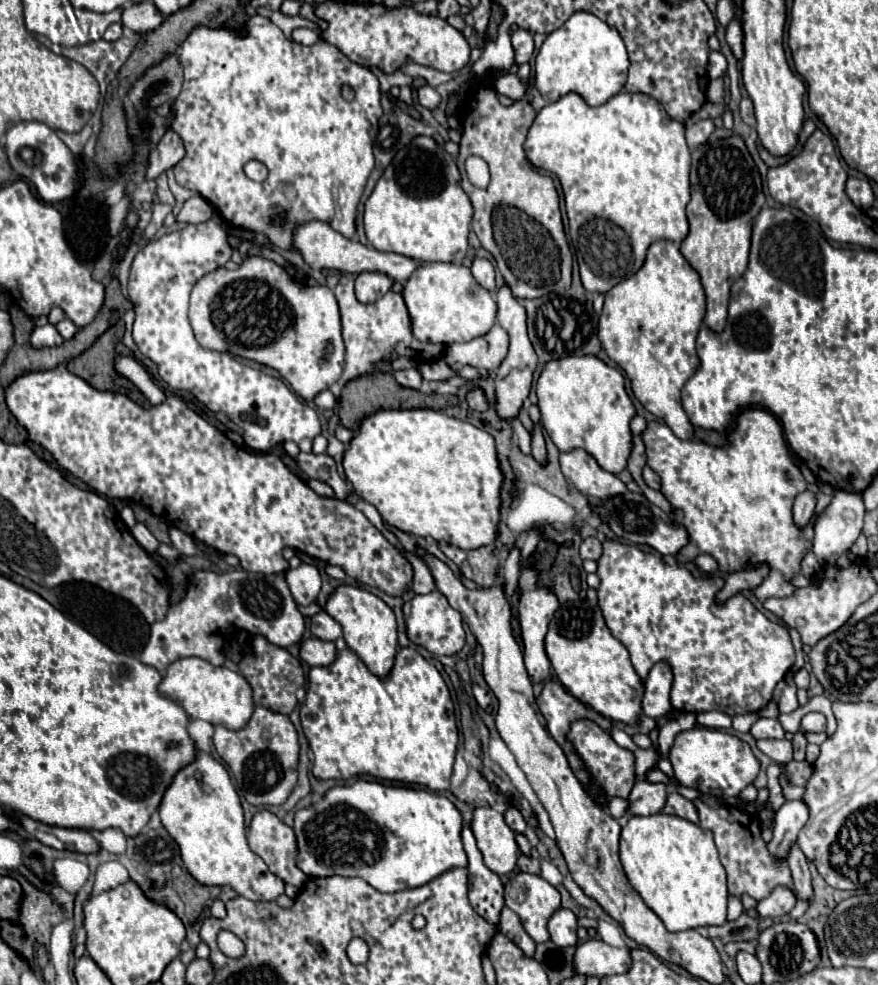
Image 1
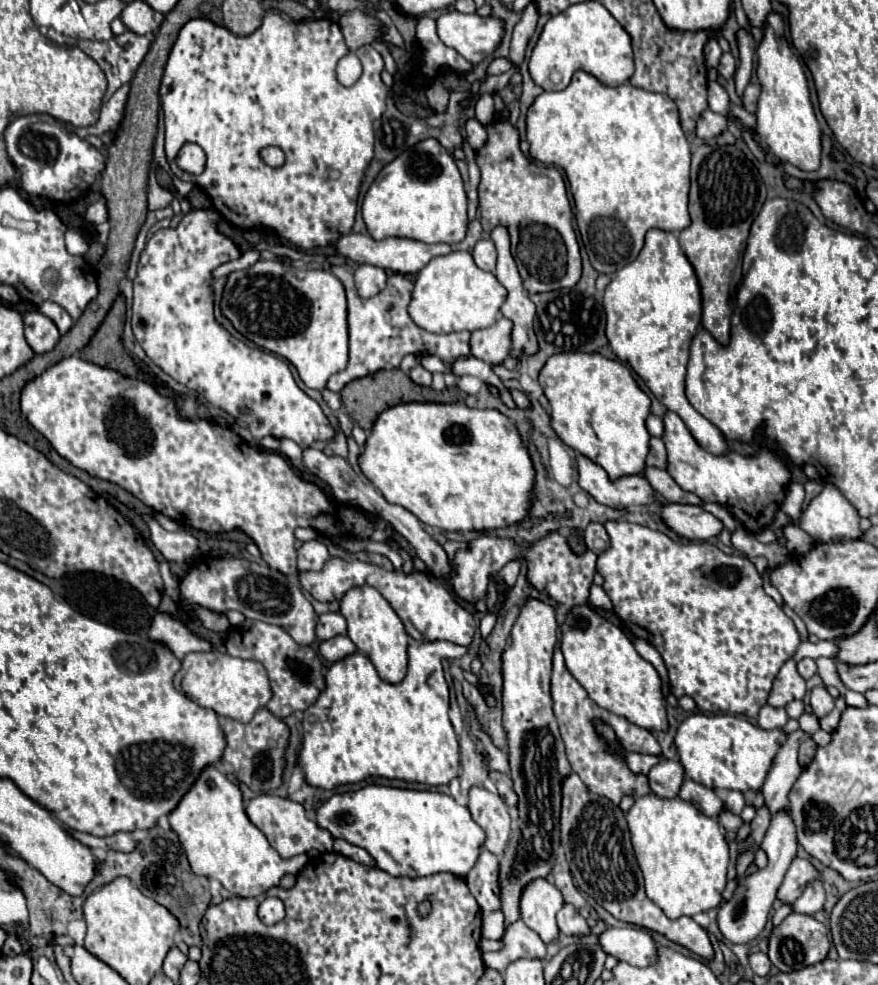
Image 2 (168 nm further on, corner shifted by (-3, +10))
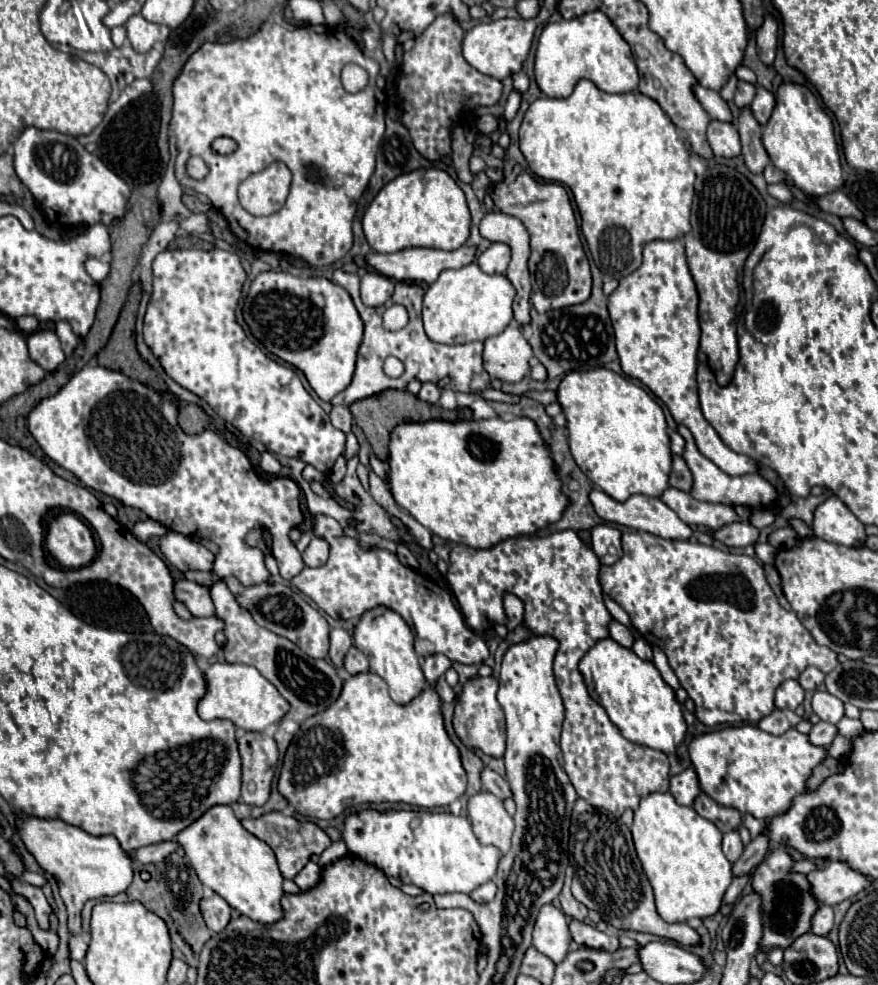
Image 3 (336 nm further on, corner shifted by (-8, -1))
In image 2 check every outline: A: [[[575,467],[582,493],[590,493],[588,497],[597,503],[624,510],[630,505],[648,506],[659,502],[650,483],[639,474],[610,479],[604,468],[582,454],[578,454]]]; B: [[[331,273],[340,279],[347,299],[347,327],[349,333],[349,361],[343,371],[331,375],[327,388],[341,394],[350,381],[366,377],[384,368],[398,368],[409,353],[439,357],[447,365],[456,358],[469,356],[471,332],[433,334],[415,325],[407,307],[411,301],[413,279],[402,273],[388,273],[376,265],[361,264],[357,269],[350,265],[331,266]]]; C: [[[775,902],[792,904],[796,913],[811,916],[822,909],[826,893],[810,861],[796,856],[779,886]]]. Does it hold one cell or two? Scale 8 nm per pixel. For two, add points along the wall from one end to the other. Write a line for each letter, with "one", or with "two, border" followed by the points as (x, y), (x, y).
A: one
B: two, border (355, 271), (354, 285), (362, 297), (372, 296), (381, 290), (388, 273)
C: two, border (818, 878), (813, 878), (801, 890), (793, 904)

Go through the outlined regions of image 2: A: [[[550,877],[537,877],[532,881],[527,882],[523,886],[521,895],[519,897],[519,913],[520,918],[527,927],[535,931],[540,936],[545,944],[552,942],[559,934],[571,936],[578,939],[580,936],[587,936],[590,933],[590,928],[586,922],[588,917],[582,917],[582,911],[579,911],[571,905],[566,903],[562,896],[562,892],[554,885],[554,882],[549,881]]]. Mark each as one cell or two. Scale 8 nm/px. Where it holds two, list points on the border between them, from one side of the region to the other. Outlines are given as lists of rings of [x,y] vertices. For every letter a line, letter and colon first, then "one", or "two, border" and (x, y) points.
A: two, border (565, 902), (556, 914), (556, 924), (561, 933)

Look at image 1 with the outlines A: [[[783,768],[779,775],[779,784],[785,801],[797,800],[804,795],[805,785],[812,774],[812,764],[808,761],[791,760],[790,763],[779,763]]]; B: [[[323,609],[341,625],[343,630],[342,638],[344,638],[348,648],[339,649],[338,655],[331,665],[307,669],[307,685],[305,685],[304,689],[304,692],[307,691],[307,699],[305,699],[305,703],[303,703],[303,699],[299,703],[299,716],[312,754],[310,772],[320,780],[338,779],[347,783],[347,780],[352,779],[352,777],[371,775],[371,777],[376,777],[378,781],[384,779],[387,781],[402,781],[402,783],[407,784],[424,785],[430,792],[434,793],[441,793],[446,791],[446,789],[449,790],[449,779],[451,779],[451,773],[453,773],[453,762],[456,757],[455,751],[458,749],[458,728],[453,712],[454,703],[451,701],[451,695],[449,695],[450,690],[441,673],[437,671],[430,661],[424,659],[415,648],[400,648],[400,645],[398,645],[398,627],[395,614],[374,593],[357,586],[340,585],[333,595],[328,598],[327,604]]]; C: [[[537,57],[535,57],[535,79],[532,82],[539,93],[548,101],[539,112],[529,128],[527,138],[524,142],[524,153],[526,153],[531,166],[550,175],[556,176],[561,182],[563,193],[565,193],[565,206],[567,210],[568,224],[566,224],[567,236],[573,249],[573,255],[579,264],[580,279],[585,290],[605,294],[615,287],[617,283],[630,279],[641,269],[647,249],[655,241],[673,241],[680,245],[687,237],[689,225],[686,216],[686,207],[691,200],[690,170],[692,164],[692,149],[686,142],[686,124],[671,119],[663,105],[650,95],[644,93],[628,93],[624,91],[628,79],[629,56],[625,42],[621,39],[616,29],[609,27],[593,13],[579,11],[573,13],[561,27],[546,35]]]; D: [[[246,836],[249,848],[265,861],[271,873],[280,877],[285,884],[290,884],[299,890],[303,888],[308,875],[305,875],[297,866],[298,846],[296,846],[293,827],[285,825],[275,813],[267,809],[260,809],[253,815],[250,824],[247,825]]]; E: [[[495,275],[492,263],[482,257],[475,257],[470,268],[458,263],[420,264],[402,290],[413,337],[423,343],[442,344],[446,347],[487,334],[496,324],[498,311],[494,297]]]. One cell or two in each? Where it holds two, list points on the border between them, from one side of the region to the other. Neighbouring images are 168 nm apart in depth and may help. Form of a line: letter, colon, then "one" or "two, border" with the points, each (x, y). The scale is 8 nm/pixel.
A: two, border (786, 764), (784, 768), (785, 776), (793, 784), (803, 786)
B: two, border (348, 648), (377, 677), (386, 676), (390, 672), (394, 657), (400, 648)
C: two, border (623, 90), (598, 105), (590, 105), (575, 91), (569, 91), (557, 100), (548, 102)
D: one
E: two, border (470, 268), (474, 279), (481, 286), (493, 292)

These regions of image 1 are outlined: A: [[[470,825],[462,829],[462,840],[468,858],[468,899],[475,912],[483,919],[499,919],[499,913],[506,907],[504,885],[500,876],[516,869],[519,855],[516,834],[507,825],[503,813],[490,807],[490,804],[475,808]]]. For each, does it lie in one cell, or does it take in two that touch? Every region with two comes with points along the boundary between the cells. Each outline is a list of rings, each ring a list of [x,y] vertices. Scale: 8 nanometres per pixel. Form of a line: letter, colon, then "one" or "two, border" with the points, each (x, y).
A: two, border (470, 827), (476, 846), (482, 855), (482, 861), (500, 875)

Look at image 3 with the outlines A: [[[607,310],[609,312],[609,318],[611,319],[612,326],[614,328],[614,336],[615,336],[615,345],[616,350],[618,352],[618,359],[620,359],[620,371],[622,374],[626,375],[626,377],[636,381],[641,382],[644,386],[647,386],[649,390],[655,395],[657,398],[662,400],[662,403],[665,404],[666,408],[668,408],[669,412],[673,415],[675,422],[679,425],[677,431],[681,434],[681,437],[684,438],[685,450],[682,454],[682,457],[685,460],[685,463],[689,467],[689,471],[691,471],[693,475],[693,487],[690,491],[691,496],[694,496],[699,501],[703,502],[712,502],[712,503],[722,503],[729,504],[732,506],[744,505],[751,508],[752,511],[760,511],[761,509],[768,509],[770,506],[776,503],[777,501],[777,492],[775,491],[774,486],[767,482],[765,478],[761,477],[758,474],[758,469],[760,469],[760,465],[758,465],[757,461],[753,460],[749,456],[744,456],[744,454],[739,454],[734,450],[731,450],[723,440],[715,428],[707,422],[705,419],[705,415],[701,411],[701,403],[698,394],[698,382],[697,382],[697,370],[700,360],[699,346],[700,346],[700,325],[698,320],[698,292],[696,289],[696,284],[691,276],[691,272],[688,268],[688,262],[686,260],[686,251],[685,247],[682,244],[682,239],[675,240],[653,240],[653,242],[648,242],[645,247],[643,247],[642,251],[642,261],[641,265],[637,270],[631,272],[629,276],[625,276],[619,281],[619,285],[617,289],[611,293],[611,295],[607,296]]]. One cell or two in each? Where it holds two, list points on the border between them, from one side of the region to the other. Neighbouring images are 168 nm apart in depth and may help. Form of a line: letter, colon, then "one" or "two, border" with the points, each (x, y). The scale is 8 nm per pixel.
A: two, border (679, 425), (684, 425), (690, 431), (695, 445), (727, 473), (731, 475), (757, 473)

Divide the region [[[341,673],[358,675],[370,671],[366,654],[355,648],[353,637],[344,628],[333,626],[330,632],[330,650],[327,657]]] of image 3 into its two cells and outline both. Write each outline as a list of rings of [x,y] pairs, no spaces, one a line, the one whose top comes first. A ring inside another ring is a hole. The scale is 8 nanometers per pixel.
[[[333,626],[330,632],[330,650],[327,658],[338,672],[345,673],[344,660],[353,645],[353,637],[344,628]]]
[[[353,645],[349,652],[346,654],[344,660],[345,674],[358,675],[370,671],[370,664],[366,654],[363,654],[361,650],[355,648]]]

